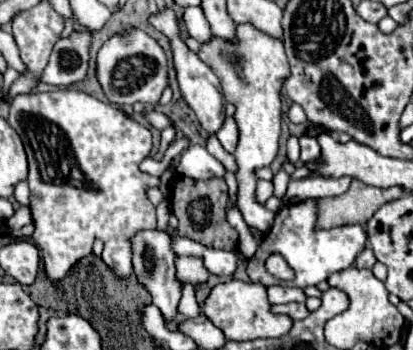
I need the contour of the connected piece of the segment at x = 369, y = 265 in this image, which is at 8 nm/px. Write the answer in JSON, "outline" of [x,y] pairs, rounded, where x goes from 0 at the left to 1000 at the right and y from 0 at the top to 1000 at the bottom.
{"outline":[[[889,700],[889,711],[884,717],[874,717],[869,729],[864,729],[864,746],[860,746],[860,763],[869,763],[869,769],[903,769],[903,757],[913,751],[913,740],[903,734],[903,717],[893,711],[893,700]]]}

